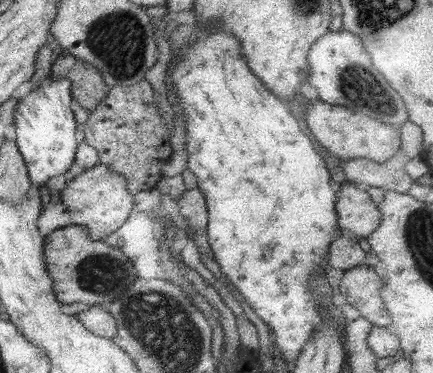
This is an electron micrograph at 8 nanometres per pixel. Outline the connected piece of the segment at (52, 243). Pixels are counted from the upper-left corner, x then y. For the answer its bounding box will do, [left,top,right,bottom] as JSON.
[44,224,136,306]

